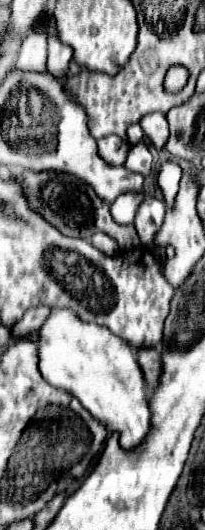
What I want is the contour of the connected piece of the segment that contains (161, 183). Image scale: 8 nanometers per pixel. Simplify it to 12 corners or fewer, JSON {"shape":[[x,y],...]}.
{"shape":[[162,163],[158,187],[166,205],[172,207],[178,193],[180,165]]}

